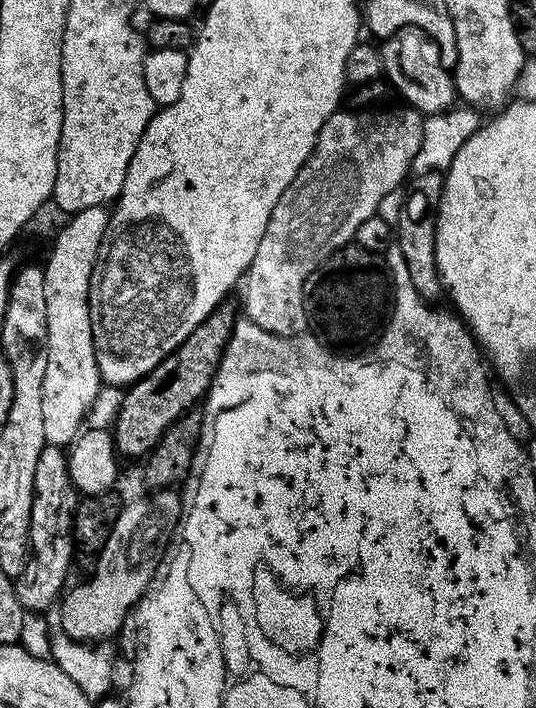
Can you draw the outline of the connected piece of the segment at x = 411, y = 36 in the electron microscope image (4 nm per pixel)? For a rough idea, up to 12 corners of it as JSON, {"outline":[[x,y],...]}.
{"outline":[[417,28],[379,45],[383,75],[405,105],[445,112],[457,99],[438,46]]}

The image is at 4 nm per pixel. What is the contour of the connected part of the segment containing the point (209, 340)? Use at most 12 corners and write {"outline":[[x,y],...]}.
{"outline":[[218,305],[125,391],[121,457],[147,457],[204,400],[237,319]]}

